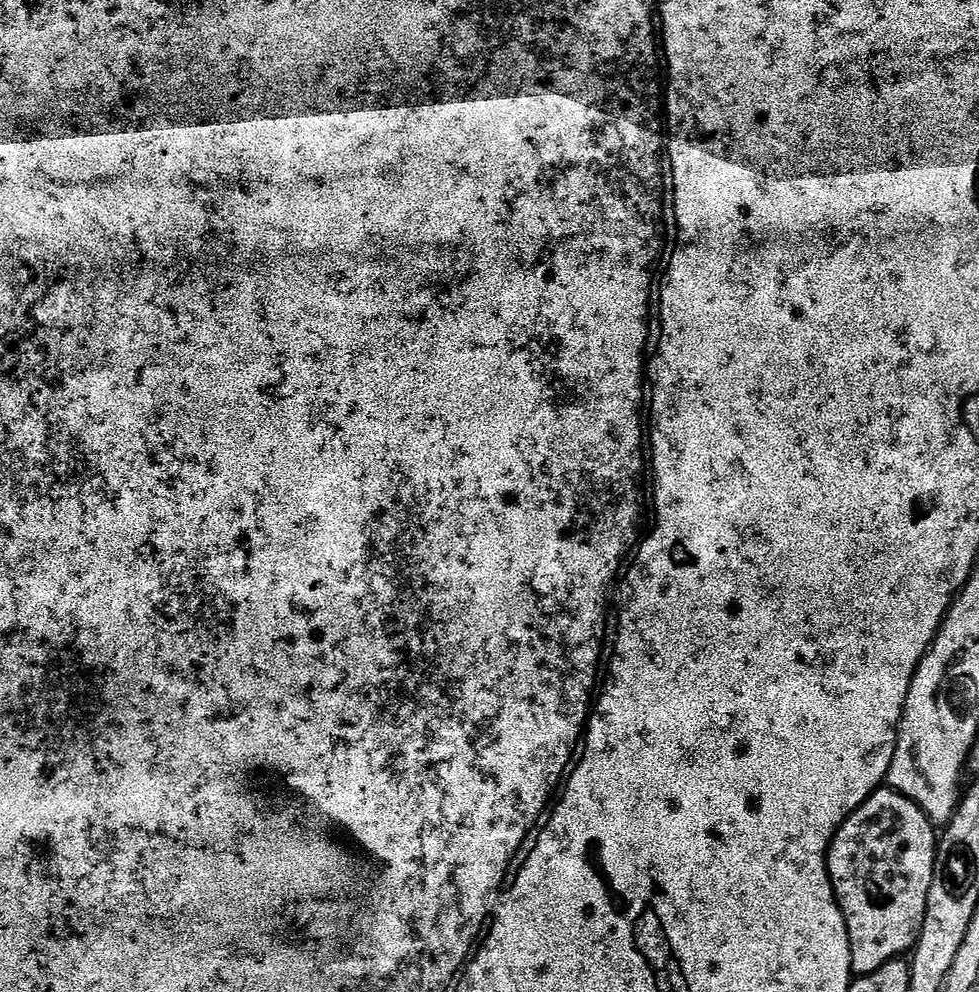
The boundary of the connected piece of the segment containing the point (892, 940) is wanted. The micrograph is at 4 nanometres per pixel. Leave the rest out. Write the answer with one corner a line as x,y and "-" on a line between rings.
887,786
877,788
875,794
866,798
864,805
858,810
854,810
852,817
845,824
841,824
839,830
836,831
836,837
832,840
832,847
828,849
828,876
832,880
832,889
836,891
836,900
840,903
840,909
848,927
852,971
856,976
870,974
874,970
878,970
878,966
886,966
886,962
903,957
915,949
916,940
920,936
926,918
926,898
930,894
930,886
936,869
937,847
938,832
928,821
928,815
910,798
906,798
901,792
895,792
893,788

